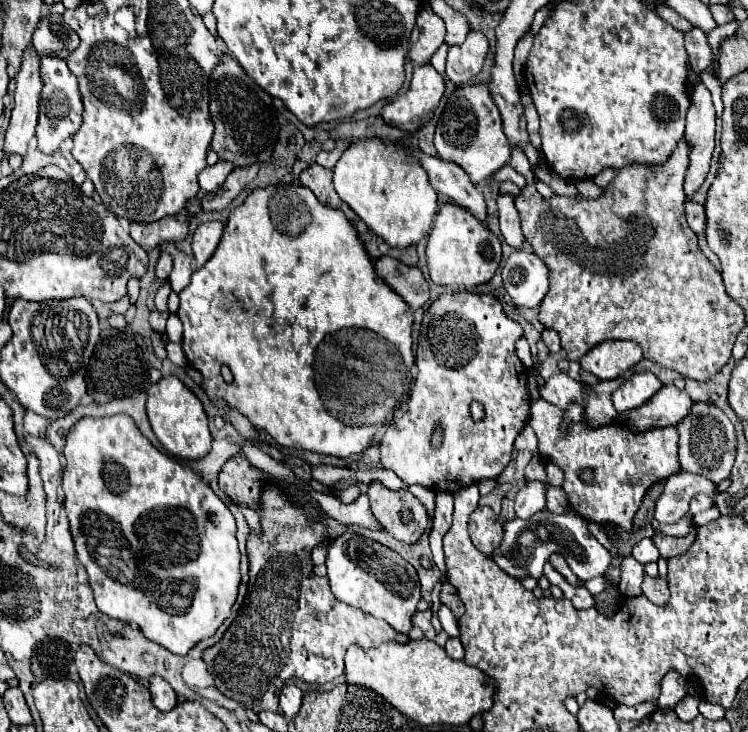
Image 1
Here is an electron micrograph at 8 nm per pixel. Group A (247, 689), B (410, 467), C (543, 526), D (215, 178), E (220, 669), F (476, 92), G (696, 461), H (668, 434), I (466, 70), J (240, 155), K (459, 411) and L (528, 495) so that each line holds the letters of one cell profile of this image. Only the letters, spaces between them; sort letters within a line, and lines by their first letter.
A E
B K
C
D
F
G
H
I
J
L

